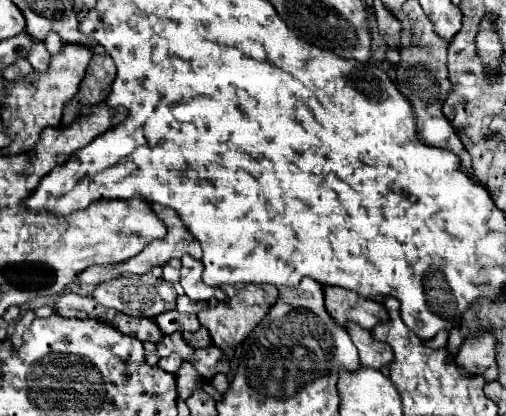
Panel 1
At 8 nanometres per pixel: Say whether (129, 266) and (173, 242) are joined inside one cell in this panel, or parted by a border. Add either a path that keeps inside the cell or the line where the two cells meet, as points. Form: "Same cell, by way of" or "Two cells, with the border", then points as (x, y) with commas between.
Same cell, by way of (164, 248)

